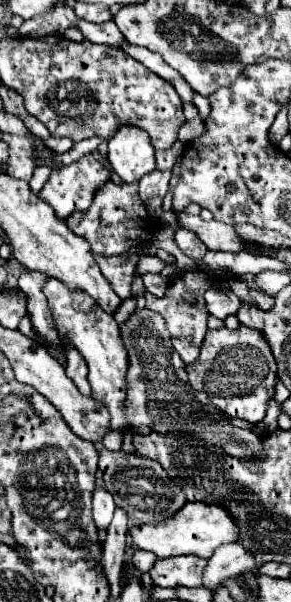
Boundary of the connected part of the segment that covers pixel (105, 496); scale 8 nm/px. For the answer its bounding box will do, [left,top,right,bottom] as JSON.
[93,487,115,529]

